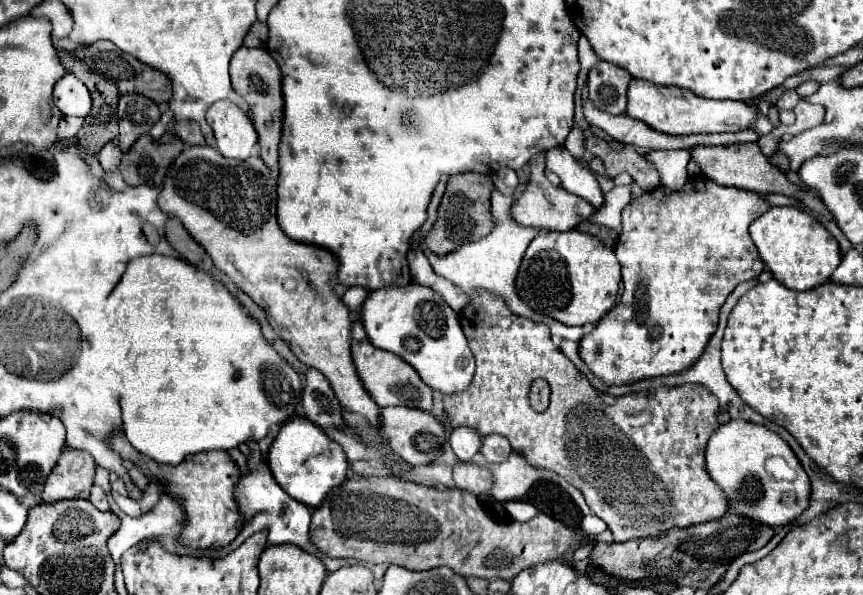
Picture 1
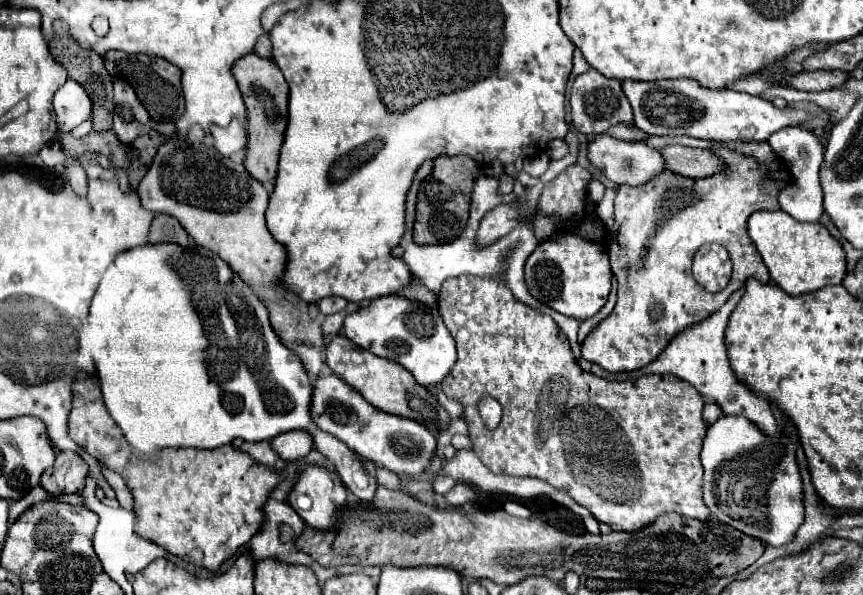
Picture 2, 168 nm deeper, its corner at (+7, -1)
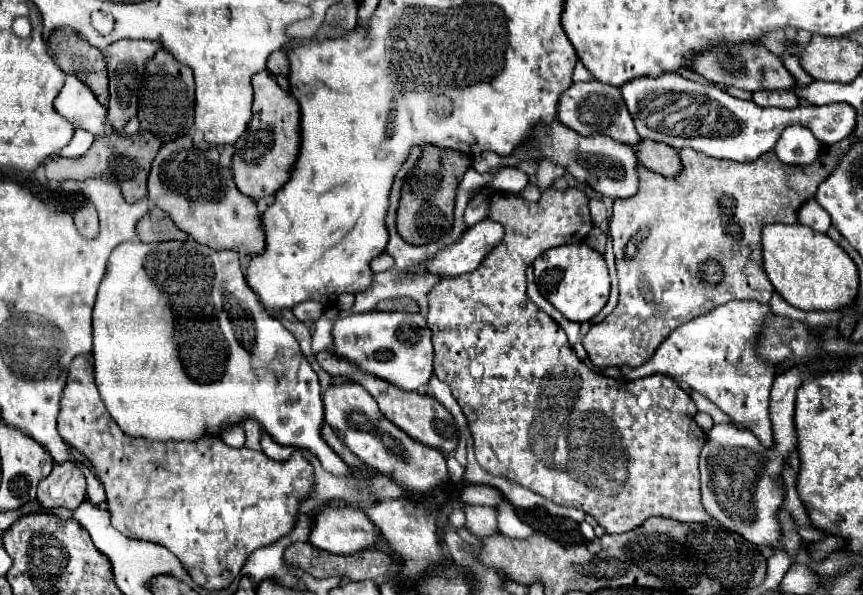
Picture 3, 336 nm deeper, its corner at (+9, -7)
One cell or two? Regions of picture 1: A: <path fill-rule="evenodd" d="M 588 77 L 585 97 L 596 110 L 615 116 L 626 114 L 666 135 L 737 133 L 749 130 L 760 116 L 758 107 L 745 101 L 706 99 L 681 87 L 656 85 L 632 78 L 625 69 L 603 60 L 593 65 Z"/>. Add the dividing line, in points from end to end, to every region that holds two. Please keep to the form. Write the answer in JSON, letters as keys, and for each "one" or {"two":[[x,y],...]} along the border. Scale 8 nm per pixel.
{"A":{"two":[[632,78],[627,87],[626,113]]}}

